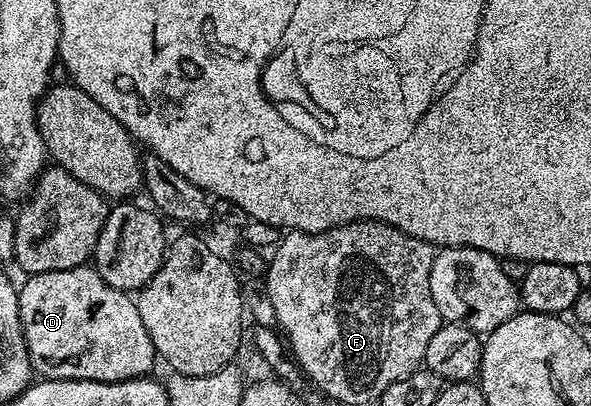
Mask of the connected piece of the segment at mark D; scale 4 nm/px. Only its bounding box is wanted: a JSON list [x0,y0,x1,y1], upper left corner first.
[18,266,158,384]

